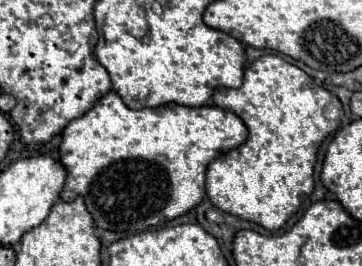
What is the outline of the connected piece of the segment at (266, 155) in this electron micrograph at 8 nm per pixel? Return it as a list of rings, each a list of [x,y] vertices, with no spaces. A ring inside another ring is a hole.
[[[265,54],[245,68],[243,84],[239,90],[219,86],[213,90],[213,104],[237,114],[249,130],[243,144],[229,150],[221,158],[215,158],[207,168],[205,192],[209,200],[223,212],[237,218],[255,222],[267,230],[279,230],[301,206],[303,198],[313,192],[313,166],[319,144],[327,134],[335,132],[343,118],[341,102],[325,88],[313,82],[301,68],[285,62],[275,54]]]

